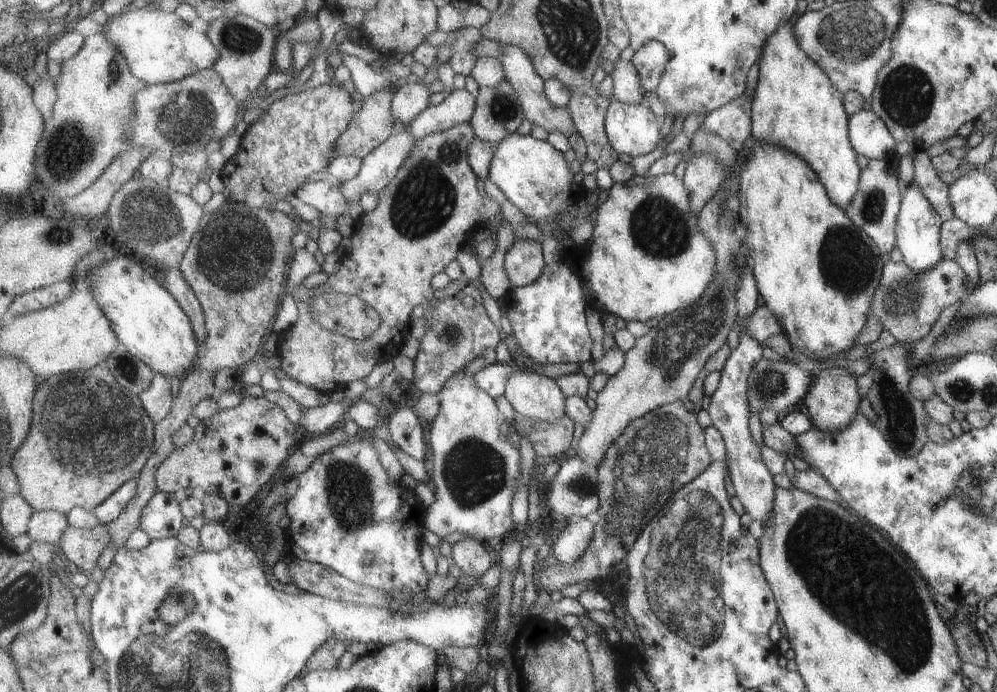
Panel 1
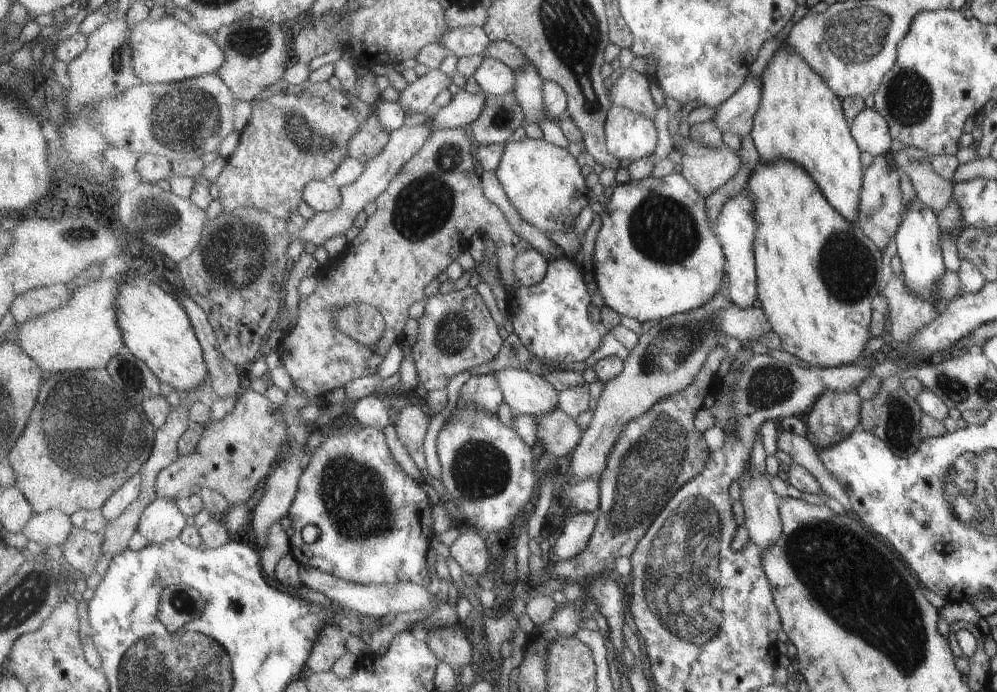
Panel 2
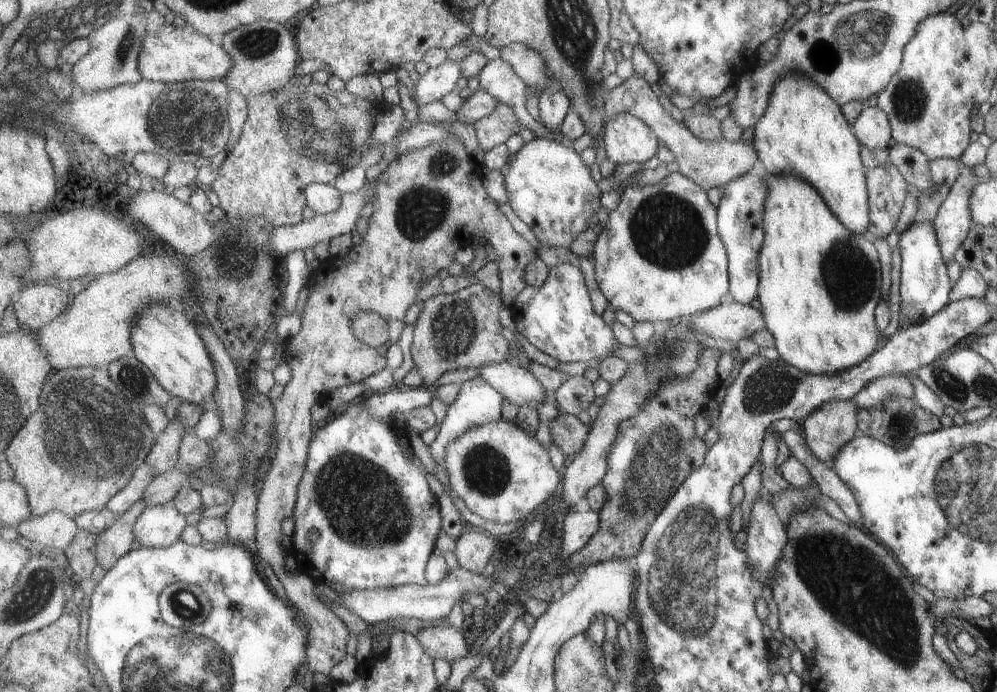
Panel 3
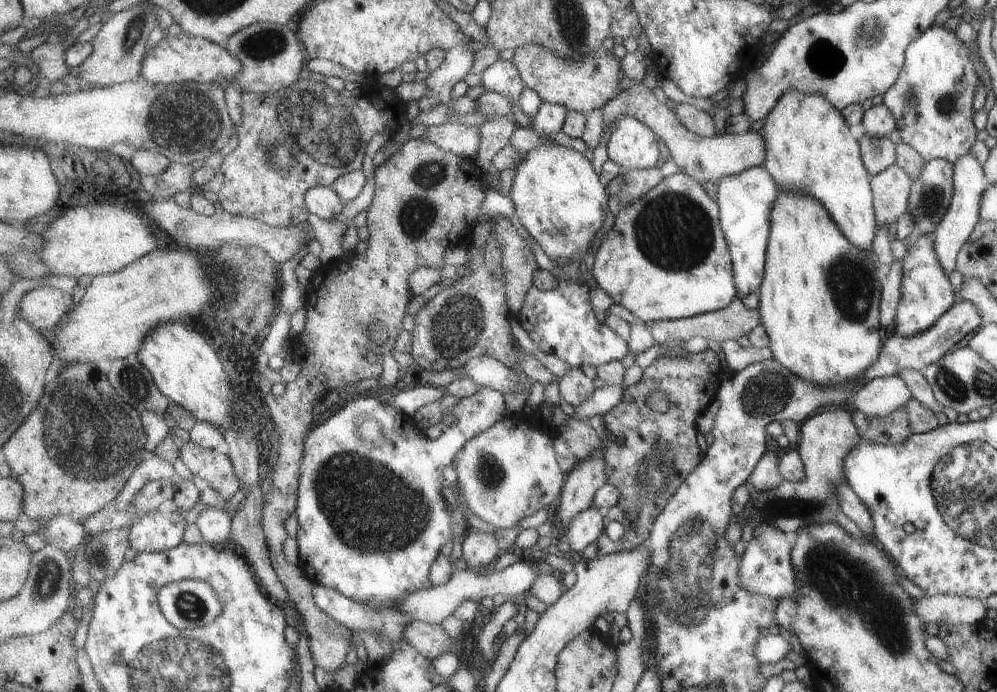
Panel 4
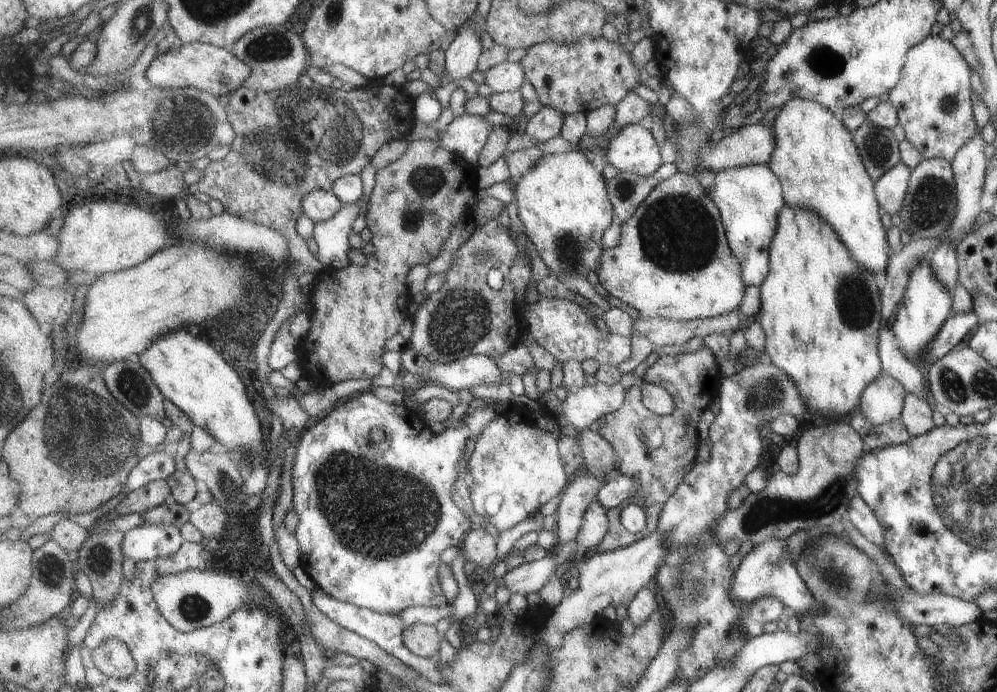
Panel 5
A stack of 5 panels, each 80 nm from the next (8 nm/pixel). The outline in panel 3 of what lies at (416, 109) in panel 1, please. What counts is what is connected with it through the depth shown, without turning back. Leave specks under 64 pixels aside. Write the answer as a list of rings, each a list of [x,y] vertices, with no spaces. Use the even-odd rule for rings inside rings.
[[[445,61],[438,67],[430,67],[421,76],[412,92],[412,98],[418,106],[441,100],[447,93],[456,90],[462,75],[462,62]]]

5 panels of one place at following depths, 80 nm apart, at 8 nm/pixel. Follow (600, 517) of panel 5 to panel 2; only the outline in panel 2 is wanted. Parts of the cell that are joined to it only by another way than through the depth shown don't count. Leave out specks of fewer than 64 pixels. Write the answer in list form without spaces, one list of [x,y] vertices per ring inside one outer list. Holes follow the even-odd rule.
[[[567,512],[562,533],[554,543],[554,558],[568,561],[580,555],[596,530],[598,518],[591,513]]]

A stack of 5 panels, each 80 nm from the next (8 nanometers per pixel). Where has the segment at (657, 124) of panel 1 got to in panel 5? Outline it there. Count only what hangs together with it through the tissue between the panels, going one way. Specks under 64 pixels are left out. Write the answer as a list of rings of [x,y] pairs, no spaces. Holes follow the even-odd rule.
[[[648,123],[629,124],[611,140],[606,157],[619,172],[653,176],[663,164],[659,144]]]

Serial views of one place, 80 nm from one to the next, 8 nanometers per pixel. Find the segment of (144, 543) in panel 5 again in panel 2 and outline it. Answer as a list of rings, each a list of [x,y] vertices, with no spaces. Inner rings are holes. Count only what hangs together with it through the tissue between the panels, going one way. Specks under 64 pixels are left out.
[[[157,497],[143,511],[138,530],[149,543],[164,543],[179,537],[186,526],[187,517],[176,500]]]

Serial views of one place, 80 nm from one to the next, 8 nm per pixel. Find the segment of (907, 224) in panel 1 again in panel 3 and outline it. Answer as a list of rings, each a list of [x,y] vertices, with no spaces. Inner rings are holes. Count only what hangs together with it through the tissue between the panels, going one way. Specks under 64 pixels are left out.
[[[923,219],[911,223],[903,230],[898,239],[897,247],[900,252],[900,308],[908,318],[908,326],[919,324],[921,321],[935,315],[940,308],[947,306],[951,300],[952,283],[947,274],[944,258],[940,255],[940,247],[936,239],[936,229],[932,221]]]

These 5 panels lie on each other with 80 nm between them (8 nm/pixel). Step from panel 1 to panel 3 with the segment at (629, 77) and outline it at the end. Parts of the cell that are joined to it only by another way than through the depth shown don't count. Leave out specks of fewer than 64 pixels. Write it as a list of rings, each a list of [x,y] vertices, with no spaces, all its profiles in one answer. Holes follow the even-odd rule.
[[[635,75],[630,79],[625,79],[622,83],[607,92],[606,96],[606,120],[607,122],[614,114],[627,111],[644,120],[660,137],[669,150],[675,154],[676,162],[679,166],[679,172],[688,176],[695,184],[702,189],[722,188],[731,179],[747,173],[753,162],[757,158],[757,152],[752,142],[746,142],[739,139],[738,142],[730,142],[723,137],[716,141],[704,141],[683,126],[683,123],[673,120],[671,113],[667,112],[659,96],[653,92],[652,84],[645,78]]]

